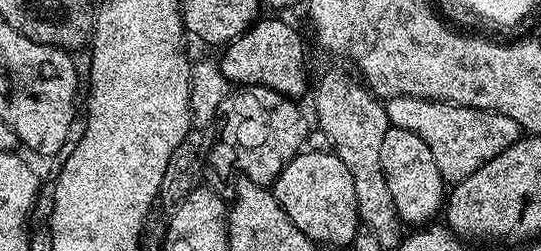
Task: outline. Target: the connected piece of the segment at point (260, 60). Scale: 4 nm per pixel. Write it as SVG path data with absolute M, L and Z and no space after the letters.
M259 19L245 34L225 45L220 59L224 78L234 86L259 84L291 98L306 92L306 48L302 36L286 20Z

